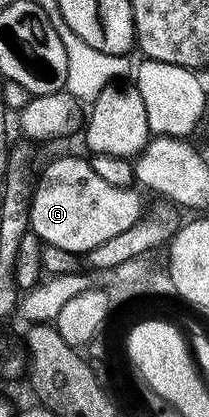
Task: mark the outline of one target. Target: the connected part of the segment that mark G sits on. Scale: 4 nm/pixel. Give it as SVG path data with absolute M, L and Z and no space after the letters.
M86 156L59 157L38 174L32 197L30 232L35 233L43 245L86 255L139 221L145 212L145 204L138 192L140 190L135 187L115 187L105 183L93 171Z

